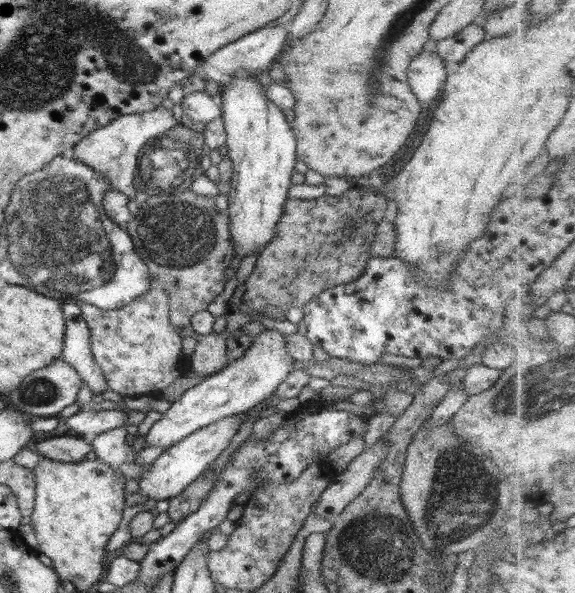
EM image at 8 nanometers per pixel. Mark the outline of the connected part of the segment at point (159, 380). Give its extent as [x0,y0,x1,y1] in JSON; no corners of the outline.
[76,286,182,398]

